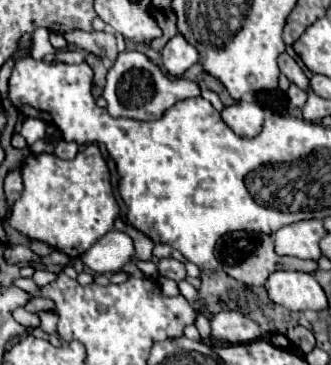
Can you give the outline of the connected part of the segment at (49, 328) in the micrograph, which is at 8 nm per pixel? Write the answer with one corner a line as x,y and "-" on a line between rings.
41,310
41,312
37,312
37,316
39,316
39,320
41,320
39,328
41,328
43,332
47,332
47,334
55,334
55,332
57,332
59,316
57,316
55,310

